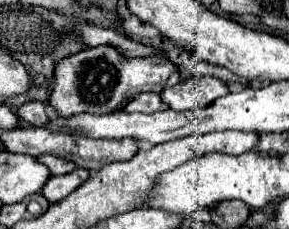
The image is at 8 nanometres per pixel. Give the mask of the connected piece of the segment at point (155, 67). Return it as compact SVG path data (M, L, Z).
M93 47L83 49L75 55L67 55L55 63L53 89L49 95L49 107L59 117L71 117L75 113L113 113L123 109L129 99L143 91L161 93L179 81L177 65L173 65L163 55L151 57L125 57L113 47Z

